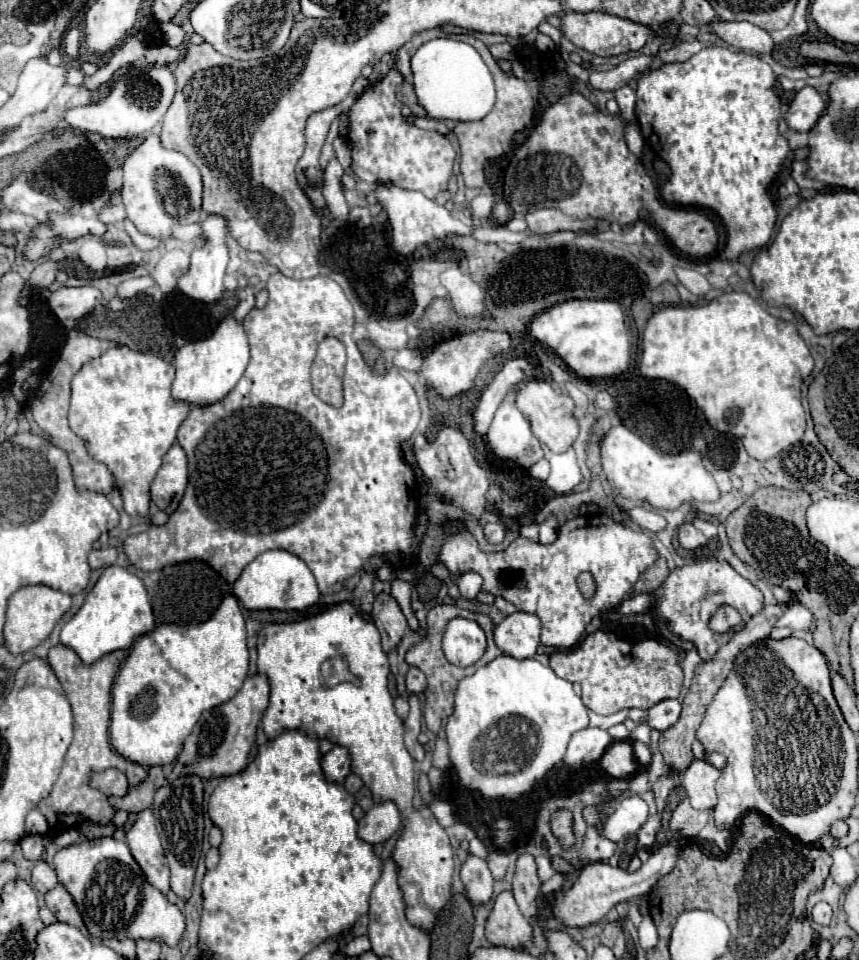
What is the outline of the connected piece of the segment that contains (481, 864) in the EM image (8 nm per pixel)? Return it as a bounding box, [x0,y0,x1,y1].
[461,855,493,905]

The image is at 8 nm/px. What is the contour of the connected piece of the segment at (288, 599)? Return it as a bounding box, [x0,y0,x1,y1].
[233,549,319,611]

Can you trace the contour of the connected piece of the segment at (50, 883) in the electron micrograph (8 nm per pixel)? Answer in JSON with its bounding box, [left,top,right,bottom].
[33,861,58,893]

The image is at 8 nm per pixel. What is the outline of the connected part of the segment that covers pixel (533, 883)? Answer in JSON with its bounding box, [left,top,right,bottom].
[513,853,541,919]

